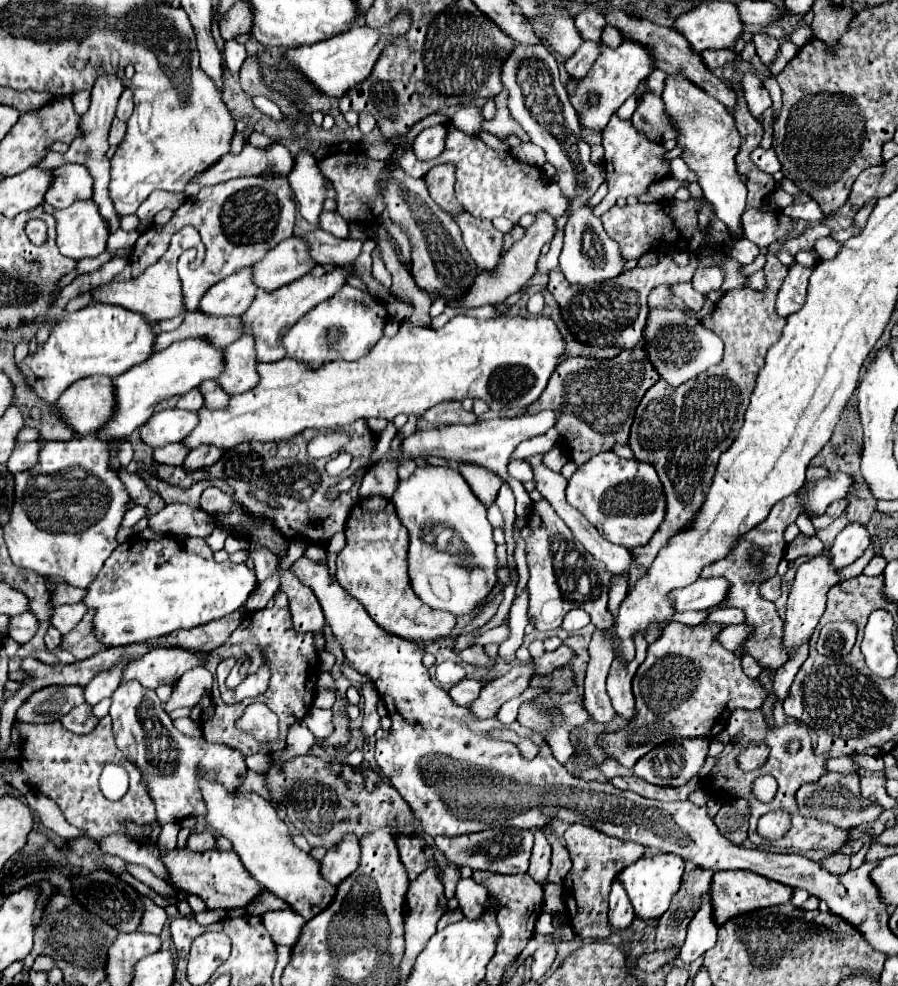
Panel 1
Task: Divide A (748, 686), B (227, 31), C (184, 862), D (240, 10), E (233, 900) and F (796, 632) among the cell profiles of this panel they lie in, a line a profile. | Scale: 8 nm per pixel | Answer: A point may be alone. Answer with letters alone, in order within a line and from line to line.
A
B D
C E
F

